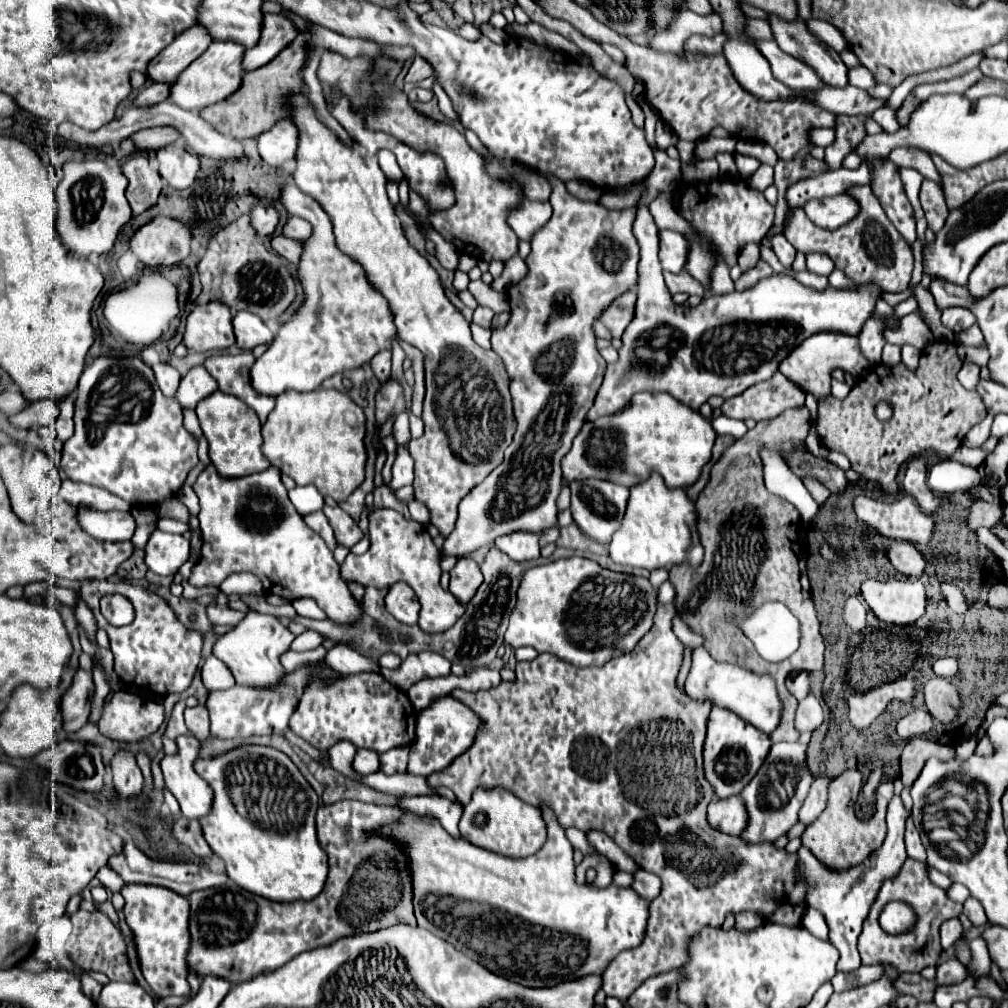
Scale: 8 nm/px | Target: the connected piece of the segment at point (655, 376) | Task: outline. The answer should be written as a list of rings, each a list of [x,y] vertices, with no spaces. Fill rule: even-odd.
[[[638,205],[632,231],[640,245],[640,283],[636,315],[622,335],[622,347],[618,351],[620,359],[616,363],[610,363],[606,369],[604,383],[588,413],[588,421],[620,411],[638,391],[670,393],[676,401],[688,405],[694,411],[698,411],[698,407],[714,395],[722,399],[740,395],[748,387],[770,379],[778,371],[778,363],[798,343],[802,343],[802,339],[814,335],[814,331],[846,331],[848,335],[860,335],[864,323],[874,315],[876,301],[884,293],[884,289],[874,283],[860,285],[854,289],[834,289],[828,285],[820,293],[816,289],[802,285],[794,277],[772,275],[768,279],[762,279],[756,287],[742,293],[734,291],[728,295],[710,295],[704,297],[702,303],[696,307],[676,305],[662,277],[662,265],[658,261],[658,227],[646,205]]]

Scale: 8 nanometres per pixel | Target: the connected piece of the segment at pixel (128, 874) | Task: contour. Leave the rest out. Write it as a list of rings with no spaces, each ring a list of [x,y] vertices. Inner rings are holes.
[[[126,835],[124,837],[124,845],[122,851],[118,855],[110,855],[108,859],[108,867],[114,869],[126,883],[150,883],[150,885],[160,885],[166,887],[182,897],[188,897],[192,891],[198,889],[208,889],[208,887],[216,887],[216,885],[224,885],[226,883],[226,875],[222,873],[212,873],[204,867],[198,867],[194,863],[164,863],[164,861],[152,861],[148,859],[134,843],[132,839]]]

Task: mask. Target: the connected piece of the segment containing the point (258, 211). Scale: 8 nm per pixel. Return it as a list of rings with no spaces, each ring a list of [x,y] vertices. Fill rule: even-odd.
[[[256,207],[252,209],[252,223],[260,237],[270,237],[278,227],[280,215],[274,207]]]

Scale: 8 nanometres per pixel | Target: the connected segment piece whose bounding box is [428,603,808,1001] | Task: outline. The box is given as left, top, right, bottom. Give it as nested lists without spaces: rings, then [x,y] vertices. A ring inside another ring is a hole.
[[[660,603],[658,613],[654,617],[654,627],[638,641],[638,647],[632,653],[610,659],[604,667],[586,667],[586,669],[582,669],[582,667],[574,667],[574,665],[566,663],[566,661],[558,659],[556,655],[540,653],[534,661],[518,663],[514,683],[502,681],[496,689],[476,691],[476,693],[452,691],[454,699],[466,703],[482,719],[482,729],[478,731],[476,741],[474,741],[470,751],[466,751],[464,755],[454,759],[454,763],[450,767],[446,767],[444,771],[432,773],[428,777],[428,783],[432,787],[440,787],[440,785],[450,787],[454,791],[454,795],[458,797],[458,801],[470,801],[472,793],[478,787],[484,787],[484,789],[502,787],[502,789],[514,793],[524,803],[536,805],[536,807],[540,807],[540,803],[546,801],[546,805],[552,807],[554,813],[558,815],[558,821],[560,821],[560,825],[564,829],[566,827],[576,827],[576,829],[582,829],[582,831],[600,829],[600,831],[608,833],[644,871],[656,873],[662,879],[662,893],[650,905],[650,919],[648,919],[646,939],[638,947],[634,947],[630,951],[622,951],[622,955],[618,955],[610,963],[610,967],[604,971],[604,987],[602,987],[604,993],[610,995],[610,997],[616,997],[620,1001],[626,1001],[638,989],[638,985],[642,985],[650,975],[666,973],[670,969],[680,967],[682,963],[688,963],[688,943],[690,943],[690,939],[696,937],[704,927],[720,929],[724,925],[724,919],[726,919],[728,913],[736,915],[740,911],[754,911],[756,915],[760,915],[768,923],[780,923],[780,925],[788,925],[788,927],[804,927],[802,925],[802,915],[806,911],[808,883],[798,877],[798,855],[796,853],[786,853],[786,849],[778,849],[774,843],[748,843],[742,837],[738,839],[738,835],[726,835],[722,831],[712,829],[708,819],[706,819],[706,807],[716,799],[716,793],[714,793],[714,787],[704,777],[702,751],[704,751],[704,739],[706,739],[706,721],[708,721],[708,715],[710,715],[710,709],[712,709],[714,703],[696,701],[696,699],[688,697],[686,691],[676,685],[678,671],[682,667],[682,659],[684,659],[684,645],[678,641],[678,637],[672,631],[672,619],[674,619],[674,605],[672,603]]]

